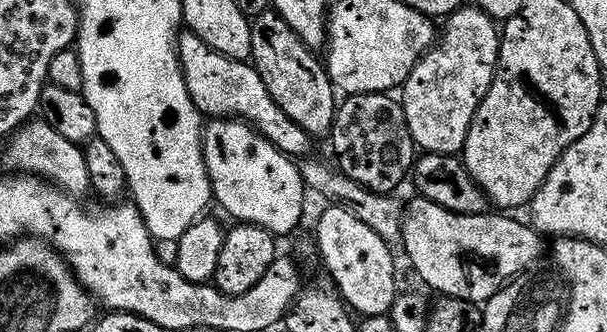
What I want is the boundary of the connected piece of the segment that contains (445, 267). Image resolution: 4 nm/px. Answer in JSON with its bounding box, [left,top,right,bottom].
[404,196,542,303]

